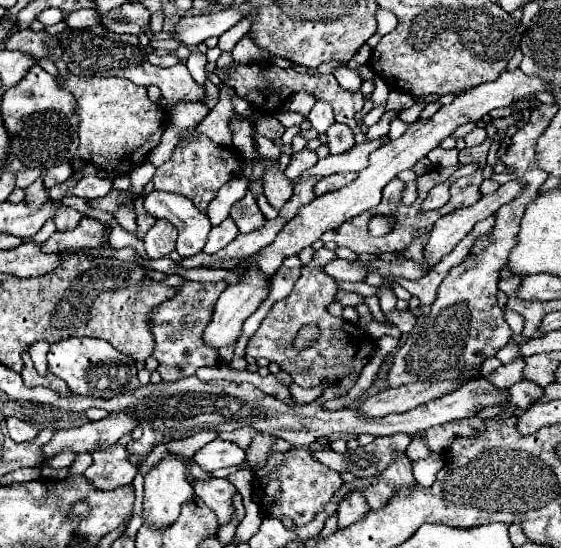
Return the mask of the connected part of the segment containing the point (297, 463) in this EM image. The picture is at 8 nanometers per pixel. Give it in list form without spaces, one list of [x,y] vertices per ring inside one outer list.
[[[291,449],[285,453],[285,463],[277,467],[277,479],[269,473],[269,485],[261,487],[253,483],[253,501],[257,501],[263,509],[263,515],[271,517],[289,517],[297,525],[307,525],[313,517],[325,509],[325,505],[333,499],[333,495],[343,487],[341,473],[331,467],[319,463],[309,449]]]

